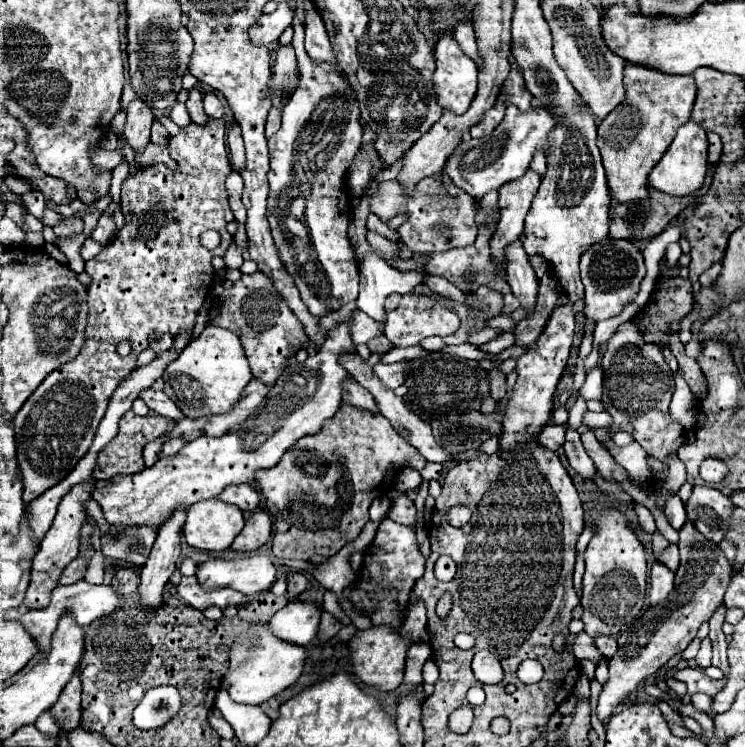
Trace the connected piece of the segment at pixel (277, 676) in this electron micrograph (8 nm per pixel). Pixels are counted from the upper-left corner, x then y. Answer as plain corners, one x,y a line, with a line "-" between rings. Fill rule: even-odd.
255,626
243,632
243,636
239,636
239,640
235,640
231,648
231,664
227,672
229,696
237,704
261,704
271,696
279,694
281,690
285,690
287,686
291,686
299,678
303,662
305,662
303,646
275,640
275,636
267,632
267,626

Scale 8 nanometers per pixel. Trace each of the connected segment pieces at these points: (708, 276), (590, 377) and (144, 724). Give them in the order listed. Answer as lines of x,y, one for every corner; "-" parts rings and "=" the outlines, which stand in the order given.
721,262
713,264
713,266
711,266
707,272
703,272
703,276
699,278
699,284
701,284
703,288
709,288
709,286
717,284
717,278
719,278
719,274
721,274
=
595,366
593,370
587,372
587,380
581,388
581,394
587,398
587,400
601,400
601,394
603,394
603,372
599,366
=
175,686
149,688
133,710
133,726
139,730
157,730
175,718
181,710
181,696

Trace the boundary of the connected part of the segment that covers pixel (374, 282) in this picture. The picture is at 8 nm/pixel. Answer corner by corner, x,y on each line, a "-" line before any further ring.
367,252
359,262
361,288
357,298
357,308
375,318
377,322
385,320
383,302
389,294
411,292
411,284
423,282
423,274
407,270
399,272
387,264
377,252

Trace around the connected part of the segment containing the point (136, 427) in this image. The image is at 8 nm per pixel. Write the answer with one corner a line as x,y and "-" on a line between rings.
131,410
121,418
119,422
119,434
103,448
103,452
99,452
97,458
97,468
93,470
93,476
99,476
99,480
111,480
115,476
121,474
137,474
145,468
143,464
143,446
151,440
155,440
157,436
161,436
167,428
167,420
161,416
137,416

